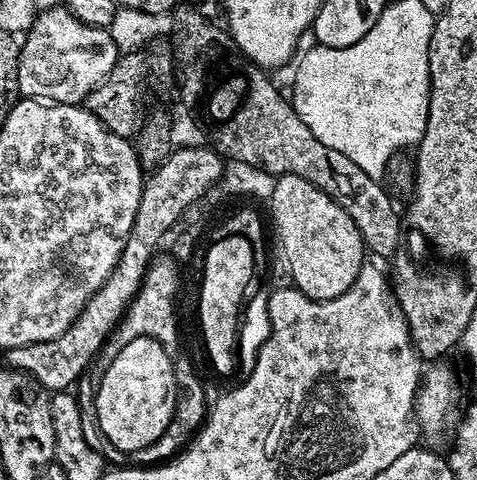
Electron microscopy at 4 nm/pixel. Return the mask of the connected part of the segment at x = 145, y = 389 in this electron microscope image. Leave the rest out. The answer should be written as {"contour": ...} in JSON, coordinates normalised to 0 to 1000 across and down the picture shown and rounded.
{"contour":[[[314,702],[283,704],[243,740],[203,808],[199,846],[216,904],[254,942],[277,946],[319,933],[363,879],[371,833],[365,744],[356,727]]]}

